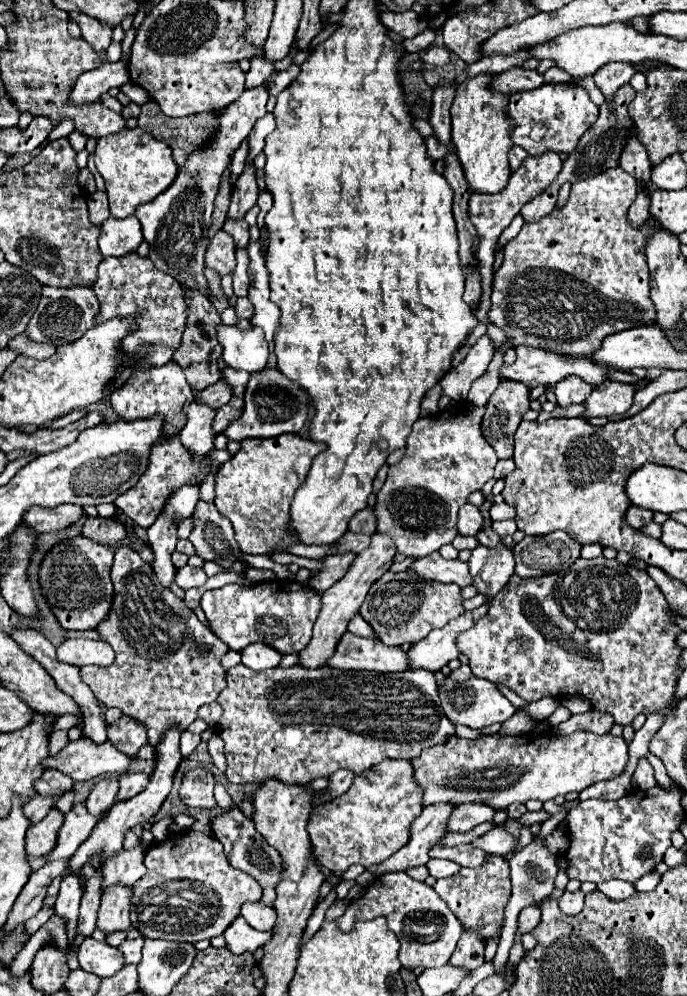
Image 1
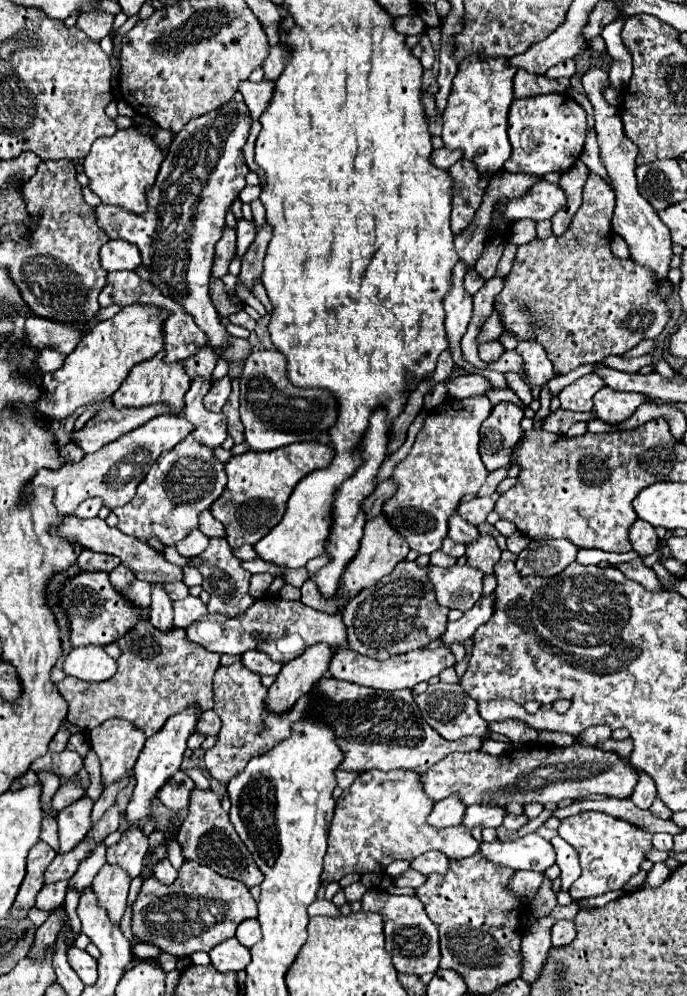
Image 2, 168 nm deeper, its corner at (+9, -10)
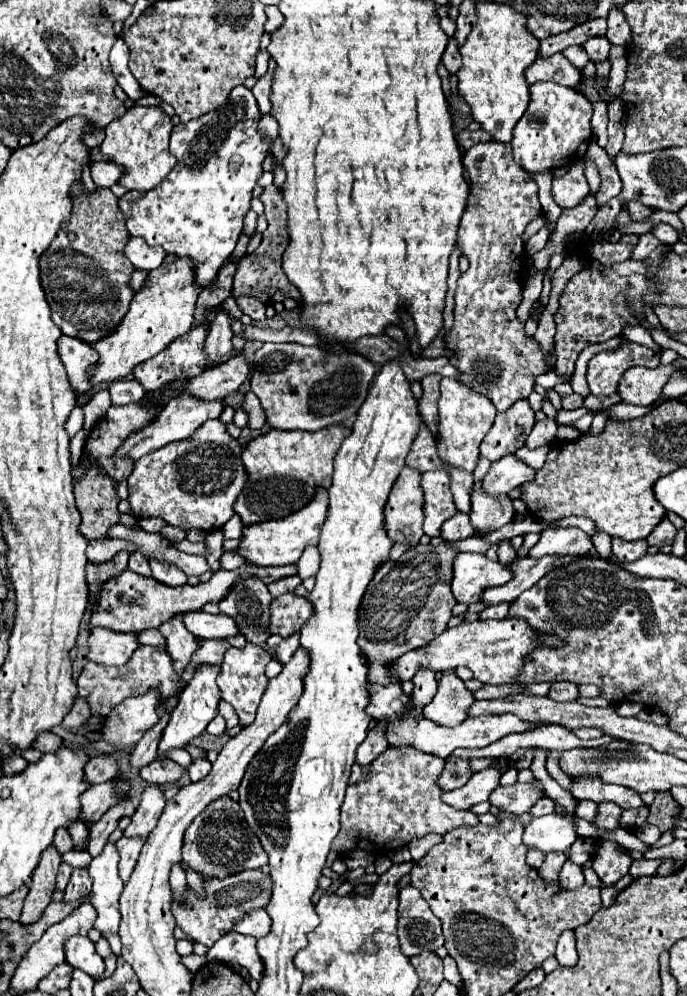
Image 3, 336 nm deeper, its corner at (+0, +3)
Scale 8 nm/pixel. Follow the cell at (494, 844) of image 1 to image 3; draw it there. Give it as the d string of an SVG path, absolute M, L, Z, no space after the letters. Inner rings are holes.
M556 813L534 817L530 825L524 829L524 845L528 849L538 849L542 853L550 851L568 851L576 841L574 823L570 817L562 817Z

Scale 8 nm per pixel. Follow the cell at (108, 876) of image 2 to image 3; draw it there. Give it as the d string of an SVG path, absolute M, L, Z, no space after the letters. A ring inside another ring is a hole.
M122 837L116 841L116 849L118 849L118 855L120 855L120 865L118 865L118 871L120 871L120 877L122 881L126 883L136 867L136 859L140 855L140 849L144 845L144 839L128 839L128 837Z

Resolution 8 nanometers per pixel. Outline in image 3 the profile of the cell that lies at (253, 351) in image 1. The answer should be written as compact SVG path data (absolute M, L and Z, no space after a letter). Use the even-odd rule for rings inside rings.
M240 85L232 89L224 105L186 123L178 123L170 137L170 153L178 159L172 171L152 191L128 191L118 199L118 207L126 217L128 233L132 237L144 237L148 245L162 247L168 255L188 257L194 265L194 281L202 289L214 285L222 265L232 255L244 225L244 215L250 209L252 189L262 175L262 161L266 157L268 143L264 143L258 133L260 113L256 113L256 117L248 113L250 109L256 109L254 105L256 99L252 91Z

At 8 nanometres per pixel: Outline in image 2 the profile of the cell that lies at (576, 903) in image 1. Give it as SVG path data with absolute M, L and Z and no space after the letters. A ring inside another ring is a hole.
M559 920L553 926L553 938L551 938L551 946L553 948L561 948L571 944L571 940L575 938L575 924L573 920Z

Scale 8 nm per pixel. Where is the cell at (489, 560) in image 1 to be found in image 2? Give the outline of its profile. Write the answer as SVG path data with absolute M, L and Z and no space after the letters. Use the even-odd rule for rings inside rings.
M479 534L479 540L467 544L467 564L483 570L485 574L493 572L493 566L499 558L501 550L491 534Z

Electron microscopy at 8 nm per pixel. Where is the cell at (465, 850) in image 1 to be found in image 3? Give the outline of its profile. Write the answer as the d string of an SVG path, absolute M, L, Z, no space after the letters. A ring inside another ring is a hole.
M426 835L424 839L414 839L412 843L408 843L410 855L414 861L420 861L434 845L442 843L442 835Z

